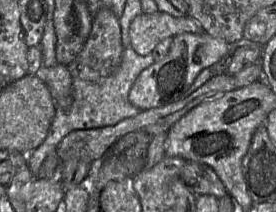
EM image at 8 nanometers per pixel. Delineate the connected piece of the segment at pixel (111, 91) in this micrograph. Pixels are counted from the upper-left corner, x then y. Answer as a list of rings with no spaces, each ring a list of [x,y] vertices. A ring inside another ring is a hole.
[[[131,47],[123,49],[121,63],[109,76],[96,81],[73,79],[73,103],[68,109],[56,106],[56,113],[51,122],[44,142],[27,154],[27,165],[36,177],[46,157],[54,150],[61,140],[74,130],[96,129],[113,126],[123,119],[136,116],[140,109],[131,104],[128,95],[139,74],[154,63],[152,54],[139,55]]]

